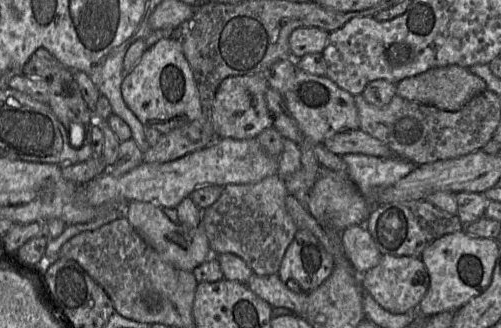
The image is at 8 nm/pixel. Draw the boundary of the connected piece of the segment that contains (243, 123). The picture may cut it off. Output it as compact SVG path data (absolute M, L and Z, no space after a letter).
M262 74L228 77L219 85L213 105L208 112L217 138L249 140L273 126L266 105L265 93L269 85Z

